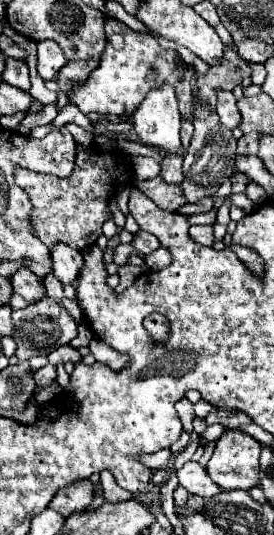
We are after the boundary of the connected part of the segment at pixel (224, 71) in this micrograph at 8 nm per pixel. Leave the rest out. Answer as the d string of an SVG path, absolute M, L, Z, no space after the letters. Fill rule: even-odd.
M225 46L223 62L219 66L209 68L209 72L205 76L197 76L199 96L201 96L201 100L209 102L211 108L215 108L215 102L217 102L215 88L229 88L229 90L233 90L237 84L241 84L243 76L249 76L249 74L251 74L249 64L239 58L235 48Z

